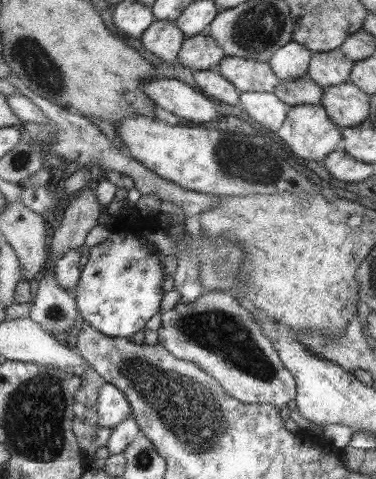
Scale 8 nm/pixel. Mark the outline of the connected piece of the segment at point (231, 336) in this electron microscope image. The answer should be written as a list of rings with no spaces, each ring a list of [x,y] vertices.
[[[208,291],[196,296],[193,302],[181,304],[177,310],[161,314],[160,326],[156,330],[157,343],[176,359],[189,361],[206,375],[215,379],[222,389],[245,404],[269,403],[278,409],[294,399],[295,381],[291,373],[281,364],[271,341],[253,320],[251,313],[243,308],[232,294],[224,291]]]

